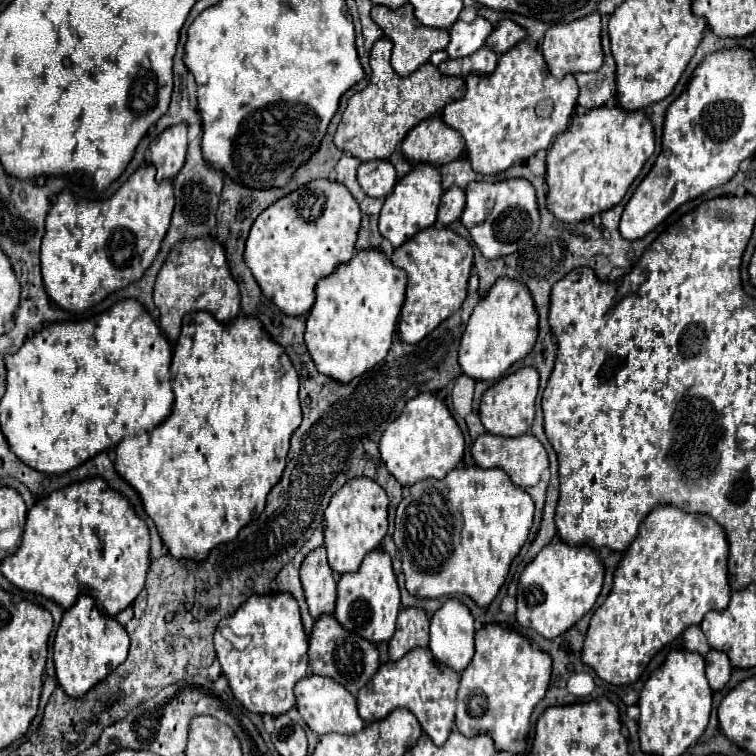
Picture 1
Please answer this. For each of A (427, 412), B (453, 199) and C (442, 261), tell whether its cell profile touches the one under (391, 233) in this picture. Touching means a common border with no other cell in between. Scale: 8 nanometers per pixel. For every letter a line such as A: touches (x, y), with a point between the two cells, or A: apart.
A: apart
B: touches (438, 205)
C: touches (414, 235)

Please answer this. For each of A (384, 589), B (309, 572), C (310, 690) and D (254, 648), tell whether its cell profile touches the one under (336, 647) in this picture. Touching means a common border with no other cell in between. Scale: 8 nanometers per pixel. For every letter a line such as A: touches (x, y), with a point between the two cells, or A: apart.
A: touches (352, 631)
B: touches (324, 613)
C: touches (334, 681)
D: touches (307, 655)

